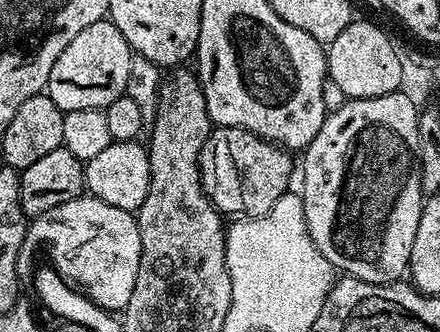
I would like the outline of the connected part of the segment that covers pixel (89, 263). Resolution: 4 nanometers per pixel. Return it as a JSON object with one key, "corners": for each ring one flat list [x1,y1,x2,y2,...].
{"corners":[[81,196,42,212,28,223,22,248,16,261,16,279,22,284,33,281,36,249,48,250,47,261,65,279,109,312,123,312,134,293,134,280,138,280,138,260,142,256,142,236,137,215,131,210,114,208,106,200]]}

